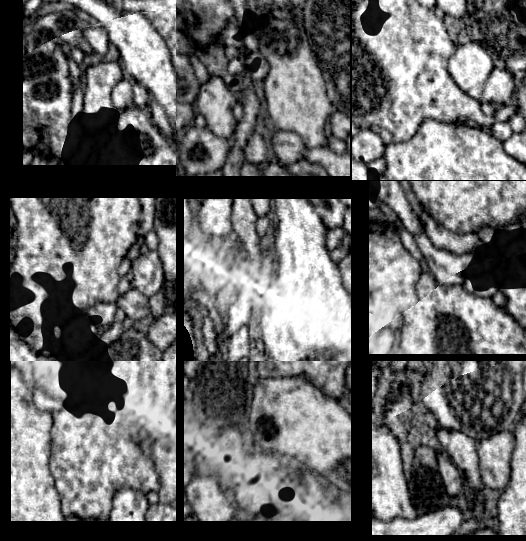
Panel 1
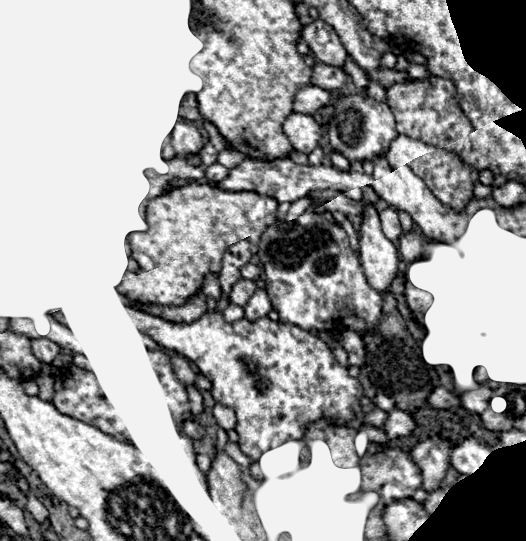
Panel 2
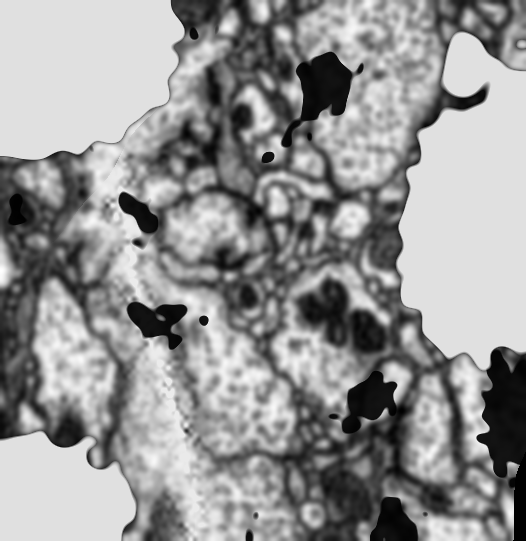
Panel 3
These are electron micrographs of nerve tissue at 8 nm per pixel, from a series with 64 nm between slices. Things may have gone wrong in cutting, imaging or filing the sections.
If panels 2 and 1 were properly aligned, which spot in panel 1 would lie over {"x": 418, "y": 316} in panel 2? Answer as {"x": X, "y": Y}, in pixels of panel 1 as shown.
{"x": 263, "y": 361}

